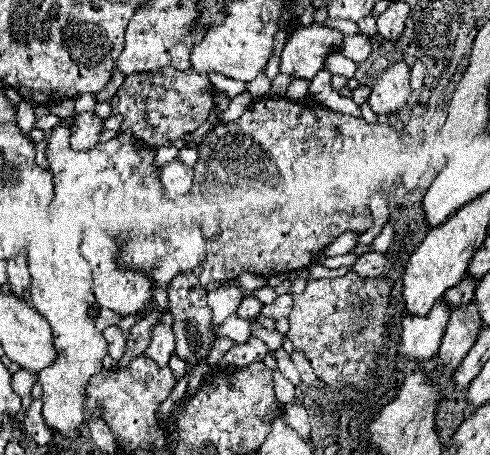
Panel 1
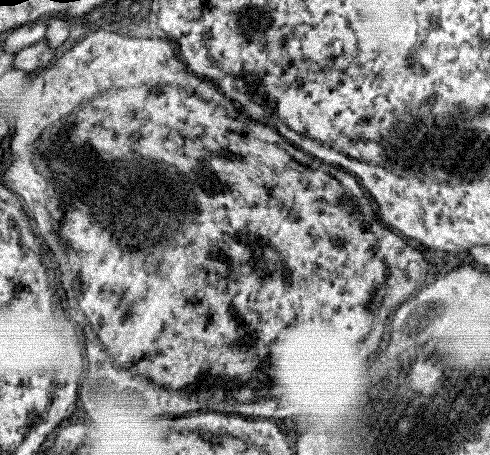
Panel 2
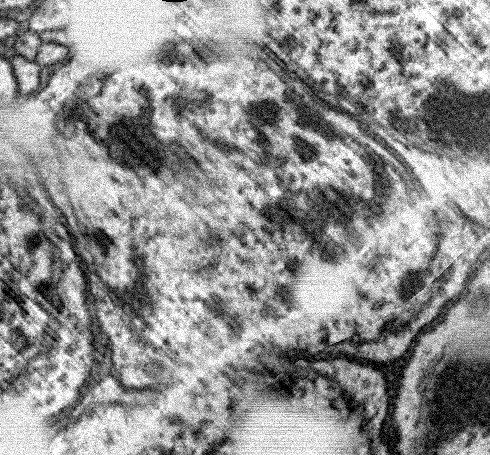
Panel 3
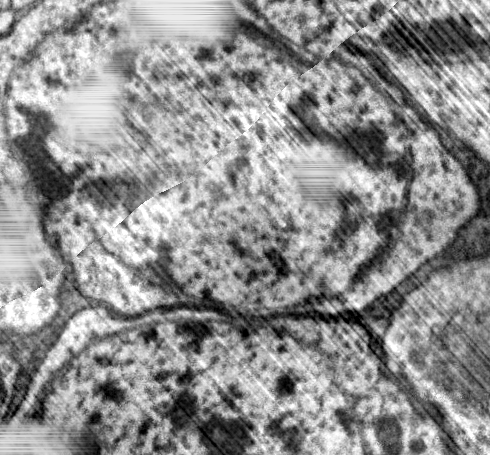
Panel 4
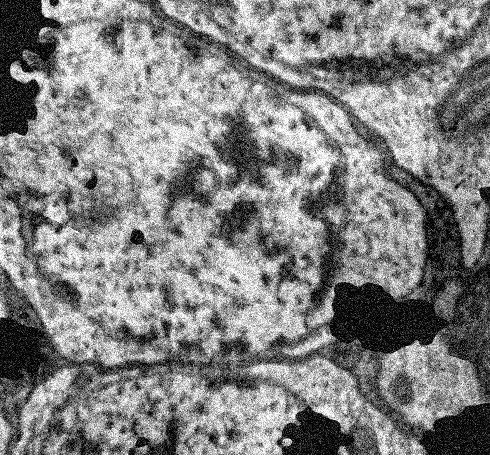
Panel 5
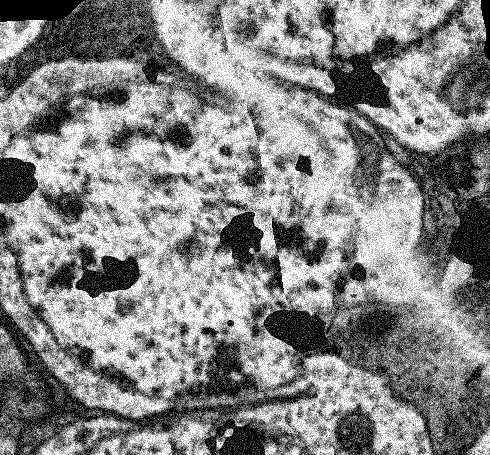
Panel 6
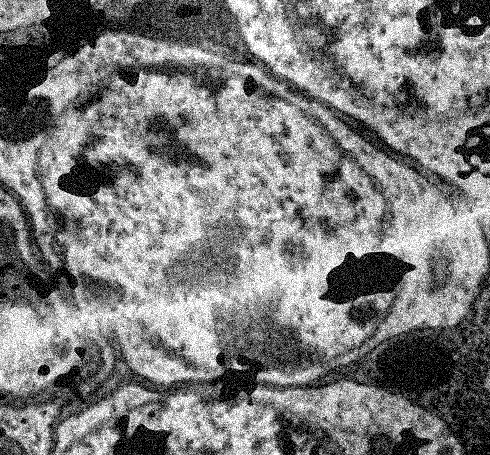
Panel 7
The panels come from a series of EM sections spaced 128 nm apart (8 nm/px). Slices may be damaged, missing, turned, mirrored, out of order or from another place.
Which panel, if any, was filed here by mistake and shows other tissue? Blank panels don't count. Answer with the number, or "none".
1

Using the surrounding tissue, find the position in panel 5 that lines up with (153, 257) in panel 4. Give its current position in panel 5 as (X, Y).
(124, 313)

